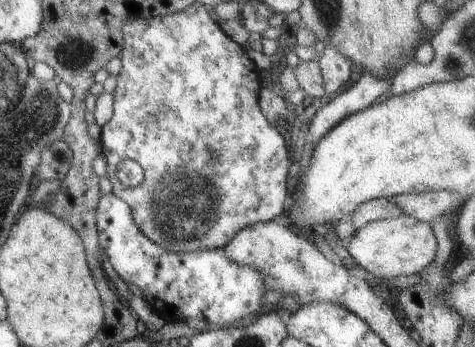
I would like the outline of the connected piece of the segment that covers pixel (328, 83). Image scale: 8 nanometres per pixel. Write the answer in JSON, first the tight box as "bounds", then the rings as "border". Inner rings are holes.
{"bounds":[319,44,351,93],"border":[[[324,44],[325,50],[319,58],[319,66],[323,76],[323,88],[325,93],[335,93],[339,88],[345,86],[346,82],[351,79],[350,60],[345,58],[340,52],[337,52],[333,46]]]}

